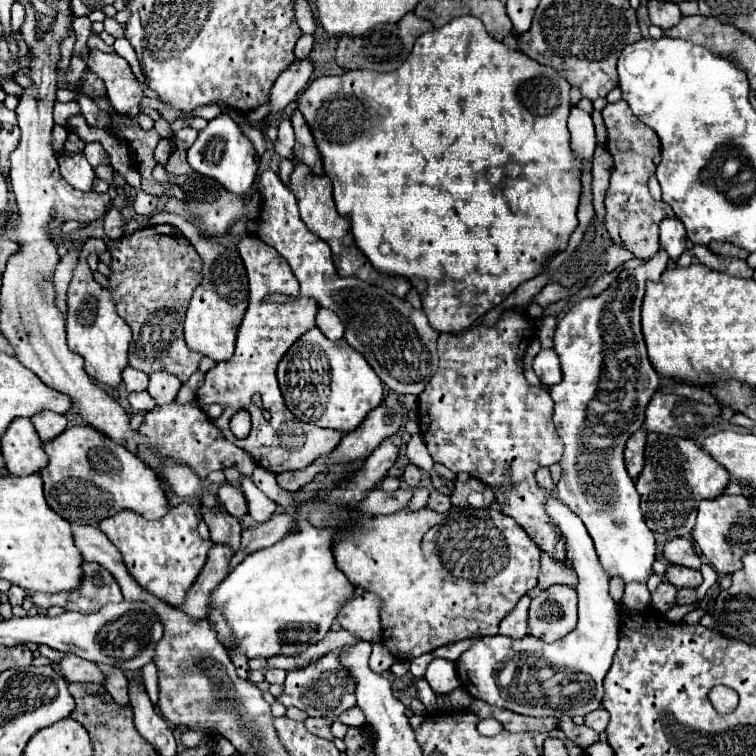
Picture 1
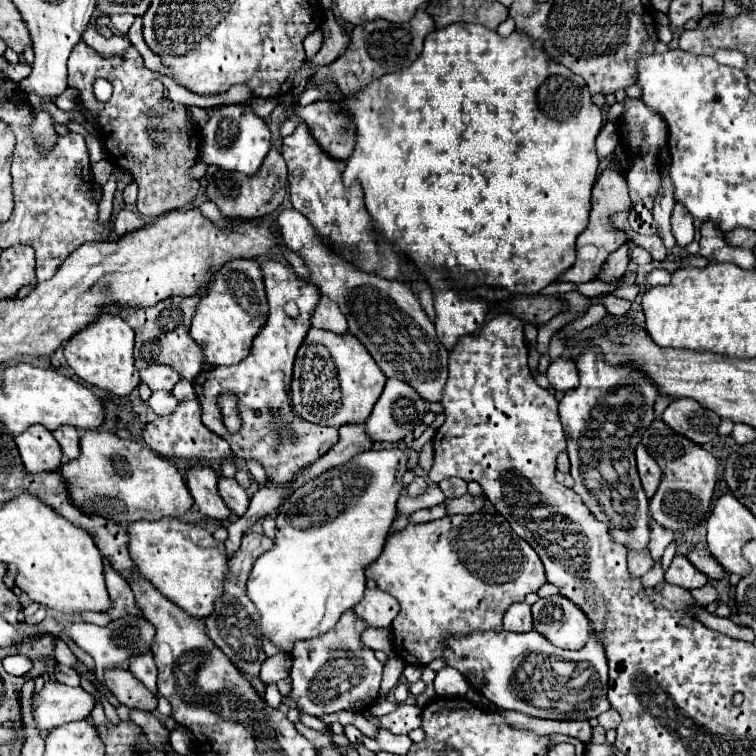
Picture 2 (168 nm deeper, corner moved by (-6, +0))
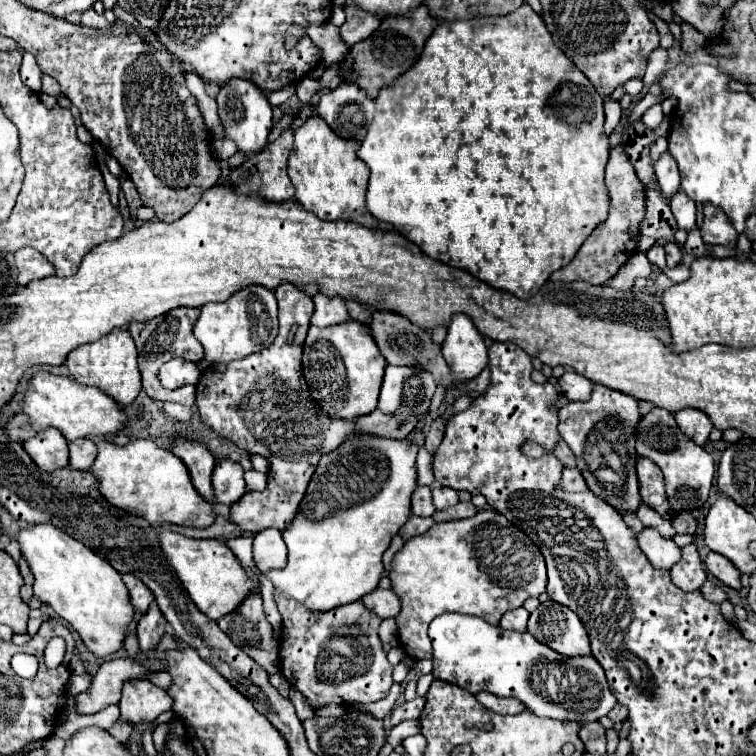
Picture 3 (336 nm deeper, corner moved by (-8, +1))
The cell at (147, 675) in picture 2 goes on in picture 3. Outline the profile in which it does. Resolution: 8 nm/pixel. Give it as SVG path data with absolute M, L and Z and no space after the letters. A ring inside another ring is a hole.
M156 602L150 606L150 610L140 618L138 622L138 642L140 642L140 650L144 654L154 652L154 648L158 648L162 634L166 632L166 618L162 616L162 612L158 610Z

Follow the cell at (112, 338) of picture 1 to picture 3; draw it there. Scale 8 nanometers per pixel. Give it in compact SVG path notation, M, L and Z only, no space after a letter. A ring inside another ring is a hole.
M120 330L120 332L110 332L106 336L102 336L96 342L90 344L82 344L76 350L72 350L66 358L66 366L70 370L70 374L84 386L96 386L102 392L106 392L108 396L112 396L116 402L120 404L132 404L134 398L140 392L140 370L136 364L136 346L134 340L130 336L128 330Z

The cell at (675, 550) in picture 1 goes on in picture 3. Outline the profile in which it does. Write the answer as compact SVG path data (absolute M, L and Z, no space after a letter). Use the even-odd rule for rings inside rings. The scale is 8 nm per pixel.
M710 552L704 560L706 568L710 570L710 574L714 574L720 582L724 582L726 586L730 588L740 588L740 572L736 570L736 566L724 558L722 554L716 554L716 552Z

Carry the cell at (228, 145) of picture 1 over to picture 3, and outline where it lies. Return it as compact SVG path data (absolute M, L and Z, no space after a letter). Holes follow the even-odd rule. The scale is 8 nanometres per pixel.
M230 80L222 86L216 102L218 116L224 126L224 138L232 140L238 146L238 152L242 152L244 156L264 150L264 146L268 144L268 134L272 130L272 106L264 98L262 90L250 84L248 80Z

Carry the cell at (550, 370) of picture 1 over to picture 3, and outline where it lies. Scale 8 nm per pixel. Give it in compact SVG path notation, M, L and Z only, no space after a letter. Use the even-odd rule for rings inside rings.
M564 372L560 378L558 378L558 388L560 392L576 402L576 400L588 400L590 398L590 392L592 392L592 382L586 380L584 376L580 376L578 372Z

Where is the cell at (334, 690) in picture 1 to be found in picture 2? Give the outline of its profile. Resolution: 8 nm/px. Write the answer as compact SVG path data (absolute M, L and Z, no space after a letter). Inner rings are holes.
M348 609L340 617L336 627L328 633L316 639L294 643L290 697L298 701L300 711L316 717L326 713L338 713L344 709L364 711L370 703L378 699L384 665L374 657L374 651L360 641L360 635L366 627L368 625L352 609Z

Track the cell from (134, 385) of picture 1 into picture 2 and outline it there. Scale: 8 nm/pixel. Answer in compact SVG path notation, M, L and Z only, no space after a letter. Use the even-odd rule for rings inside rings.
M150 365L140 371L140 379L152 391L172 391L172 387L180 381L180 375L168 365Z

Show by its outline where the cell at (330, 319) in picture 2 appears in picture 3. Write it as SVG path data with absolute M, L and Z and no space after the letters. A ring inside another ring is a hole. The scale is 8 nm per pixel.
M314 294L314 316L312 316L312 324L314 326L334 326L334 324L342 324L348 322L348 310L342 302L342 298L328 298L324 294Z

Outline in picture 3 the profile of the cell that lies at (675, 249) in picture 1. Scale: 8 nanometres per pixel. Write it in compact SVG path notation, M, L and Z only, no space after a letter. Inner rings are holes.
M682 190L672 196L670 208L680 230L686 230L686 232L696 230L696 204Z

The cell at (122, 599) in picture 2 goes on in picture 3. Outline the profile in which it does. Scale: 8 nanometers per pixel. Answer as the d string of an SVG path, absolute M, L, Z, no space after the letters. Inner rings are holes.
M124 574L122 580L124 580L126 588L130 590L130 602L132 602L134 610L144 614L148 610L148 606L154 602L154 594L138 578L134 578L132 574Z

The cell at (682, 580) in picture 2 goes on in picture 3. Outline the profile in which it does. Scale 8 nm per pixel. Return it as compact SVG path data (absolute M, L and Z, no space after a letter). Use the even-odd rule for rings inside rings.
M688 544L682 548L682 558L678 560L678 564L670 568L670 574L672 574L672 582L680 590L690 592L702 588L702 584L706 582L706 572L700 562L696 544Z

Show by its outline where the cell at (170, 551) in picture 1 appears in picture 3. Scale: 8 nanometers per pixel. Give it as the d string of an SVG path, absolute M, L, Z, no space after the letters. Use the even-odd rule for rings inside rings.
M158 528L160 536L160 548L166 556L166 562L174 568L178 580L190 594L192 602L202 610L208 618L218 620L224 614L232 612L254 588L250 578L246 576L244 568L240 566L238 558L232 554L232 550L222 542L214 538L188 538L178 532L172 532L168 528Z

